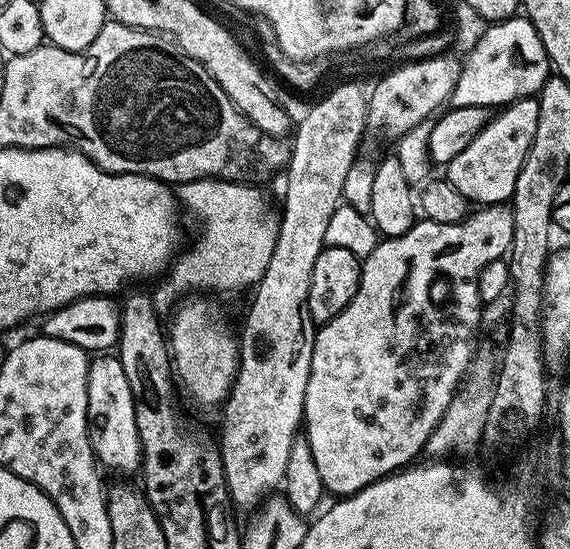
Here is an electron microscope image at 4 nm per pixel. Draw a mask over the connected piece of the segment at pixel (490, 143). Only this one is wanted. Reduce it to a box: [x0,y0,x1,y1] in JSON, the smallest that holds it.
[445,98,540,205]

